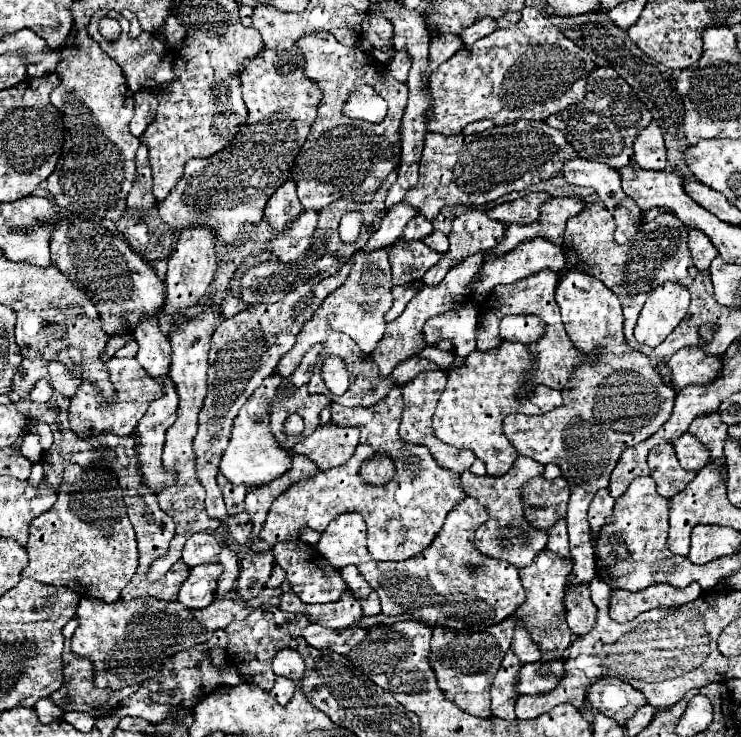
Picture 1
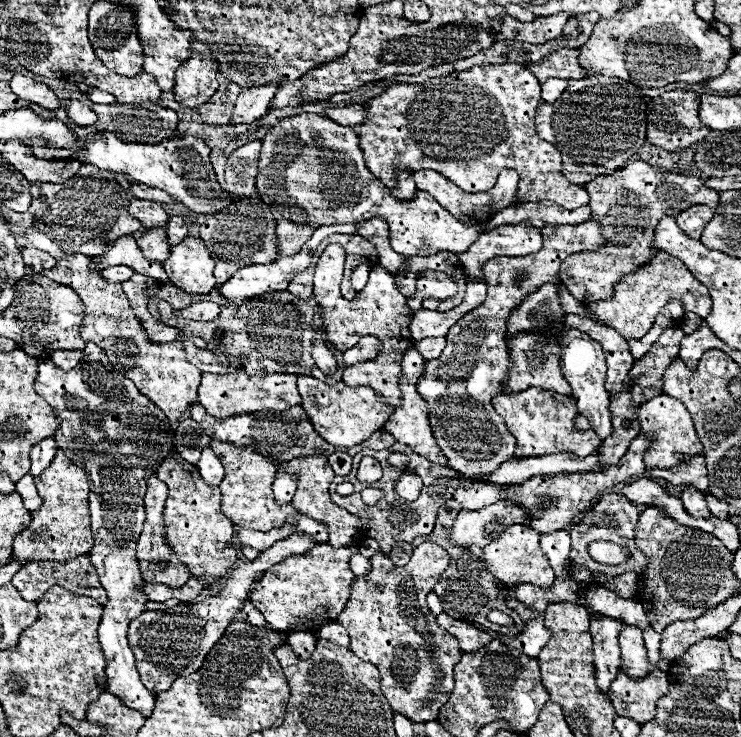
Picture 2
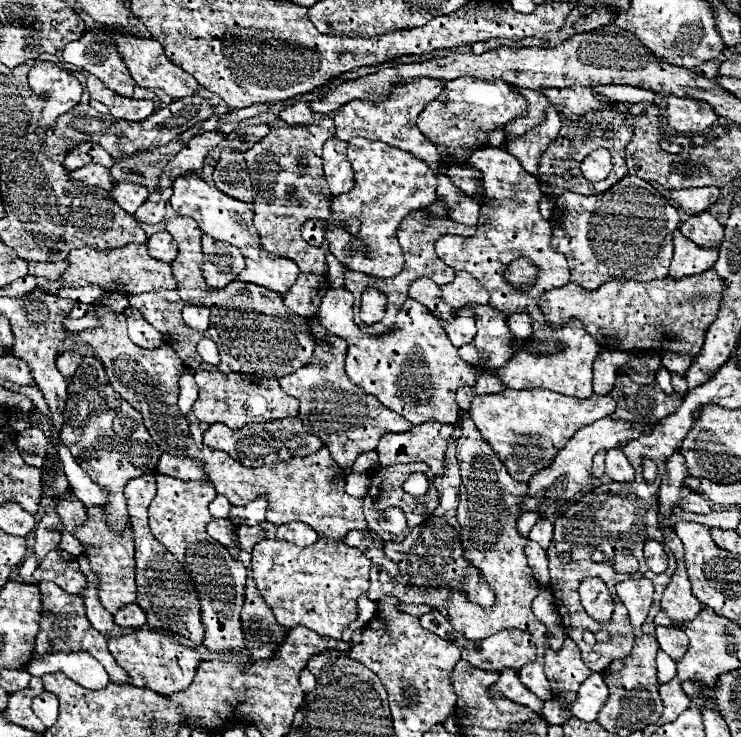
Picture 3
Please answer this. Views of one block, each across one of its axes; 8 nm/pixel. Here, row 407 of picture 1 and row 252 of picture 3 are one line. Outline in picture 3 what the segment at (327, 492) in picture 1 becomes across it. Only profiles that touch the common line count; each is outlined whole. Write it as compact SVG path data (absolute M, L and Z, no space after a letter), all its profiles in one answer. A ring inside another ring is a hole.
M354 138L348 142L348 158L354 168L356 186L350 192L332 198L334 214L330 218L330 224L334 226L328 228L330 252L352 270L378 278L394 278L404 268L404 252L396 238L398 224L412 210L426 208L428 204L436 202L436 176L424 160L418 160L410 152L402 152L400 148L388 146L384 142L372 142L366 138ZM350 216L356 216L360 220L360 232L356 234L356 238L368 246L368 256L364 256L362 252L348 256L344 252L346 244L352 238L352 234L346 228Z

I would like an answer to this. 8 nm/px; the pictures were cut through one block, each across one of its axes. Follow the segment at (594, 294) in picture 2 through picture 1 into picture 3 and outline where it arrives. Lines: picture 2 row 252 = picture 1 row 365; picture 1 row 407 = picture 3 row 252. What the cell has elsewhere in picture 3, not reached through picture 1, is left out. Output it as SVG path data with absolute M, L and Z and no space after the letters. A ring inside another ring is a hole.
M624 176L618 184L614 184L612 188L608 188L606 192L602 194L596 194L596 196L582 196L582 194L574 194L574 192L566 192L562 194L558 200L556 200L556 210L554 210L554 216L552 216L552 246L562 252L566 258L568 258L568 266L570 266L570 282L586 288L586 290L596 290L600 284L612 280L612 278L618 278L618 280L660 280L660 278L666 278L668 276L668 266L670 266L670 260L672 260L672 254L674 254L674 248L672 248L672 232L678 228L678 222L680 222L680 212L676 206L672 206L664 196L660 194L650 194L650 184L642 178L636 178L636 176Z

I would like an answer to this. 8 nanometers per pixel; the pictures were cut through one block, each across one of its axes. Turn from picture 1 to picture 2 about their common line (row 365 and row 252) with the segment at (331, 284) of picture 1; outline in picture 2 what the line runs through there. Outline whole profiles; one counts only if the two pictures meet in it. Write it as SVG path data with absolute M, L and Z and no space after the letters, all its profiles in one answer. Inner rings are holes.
M238 198L224 210L210 214L200 226L200 238L206 242L212 258L216 260L214 276L218 284L230 280L230 276L250 264L270 264L278 258L278 236L276 220L270 208L256 198Z

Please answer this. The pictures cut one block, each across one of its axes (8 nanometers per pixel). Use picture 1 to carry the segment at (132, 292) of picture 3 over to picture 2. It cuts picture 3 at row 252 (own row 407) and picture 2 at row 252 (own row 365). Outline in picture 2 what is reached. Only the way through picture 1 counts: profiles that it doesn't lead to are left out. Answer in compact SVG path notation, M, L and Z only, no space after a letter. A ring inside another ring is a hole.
M122 236L114 242L114 246L100 258L96 260L96 268L98 270L104 270L104 268L110 268L110 266L130 266L134 272L138 274L144 274L144 276L152 276L160 282L168 282L168 276L162 268L162 264L154 264L150 260L146 260L142 254L140 254L140 248L136 246L136 240L134 238L128 238L128 236Z

